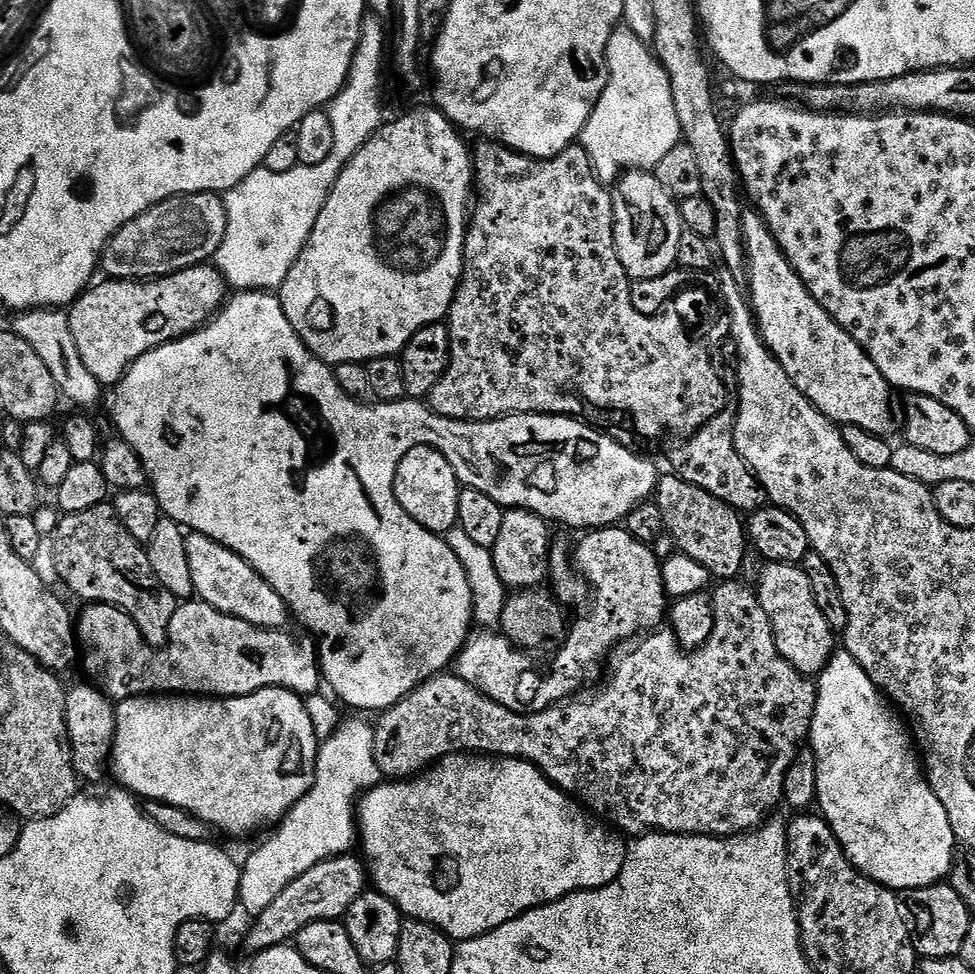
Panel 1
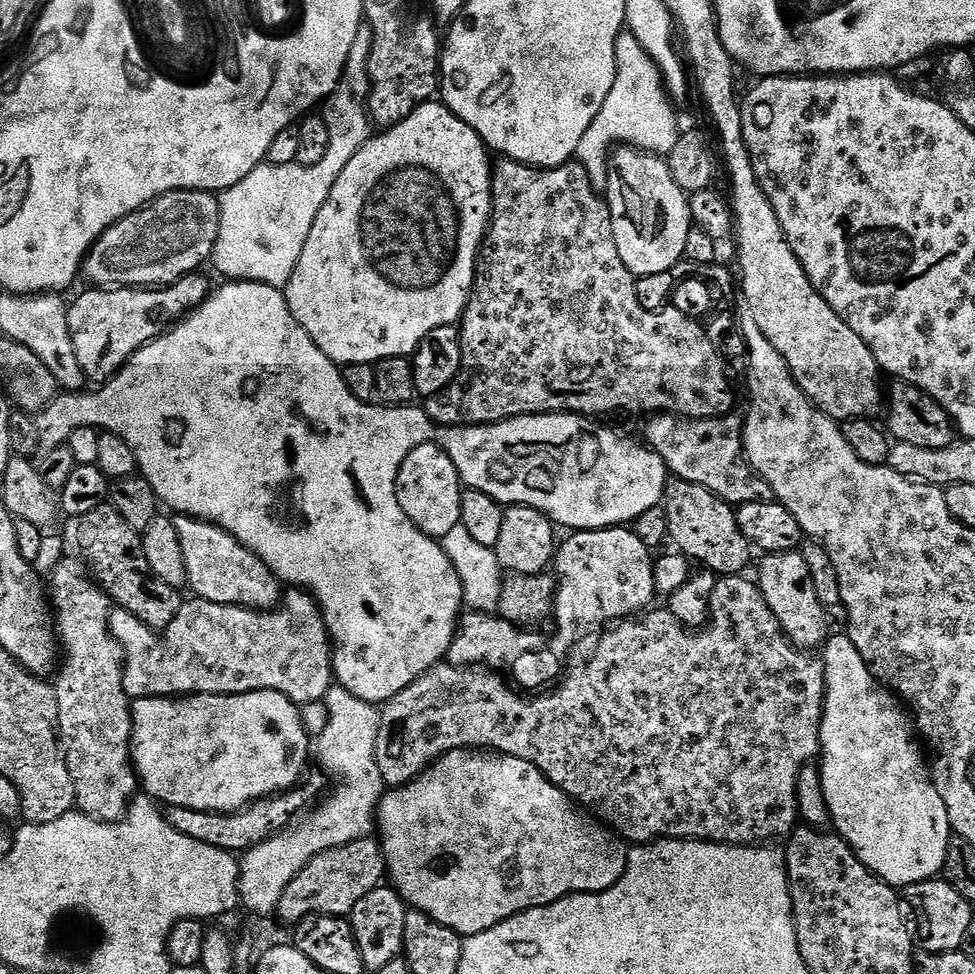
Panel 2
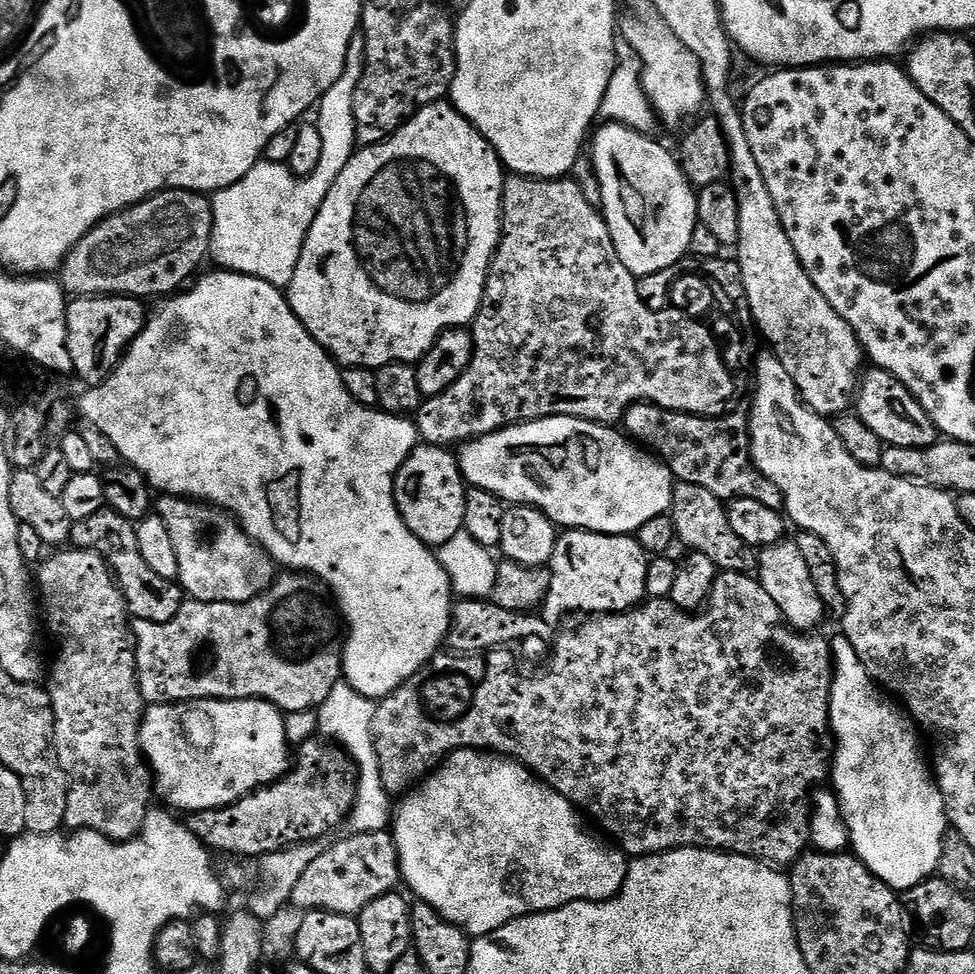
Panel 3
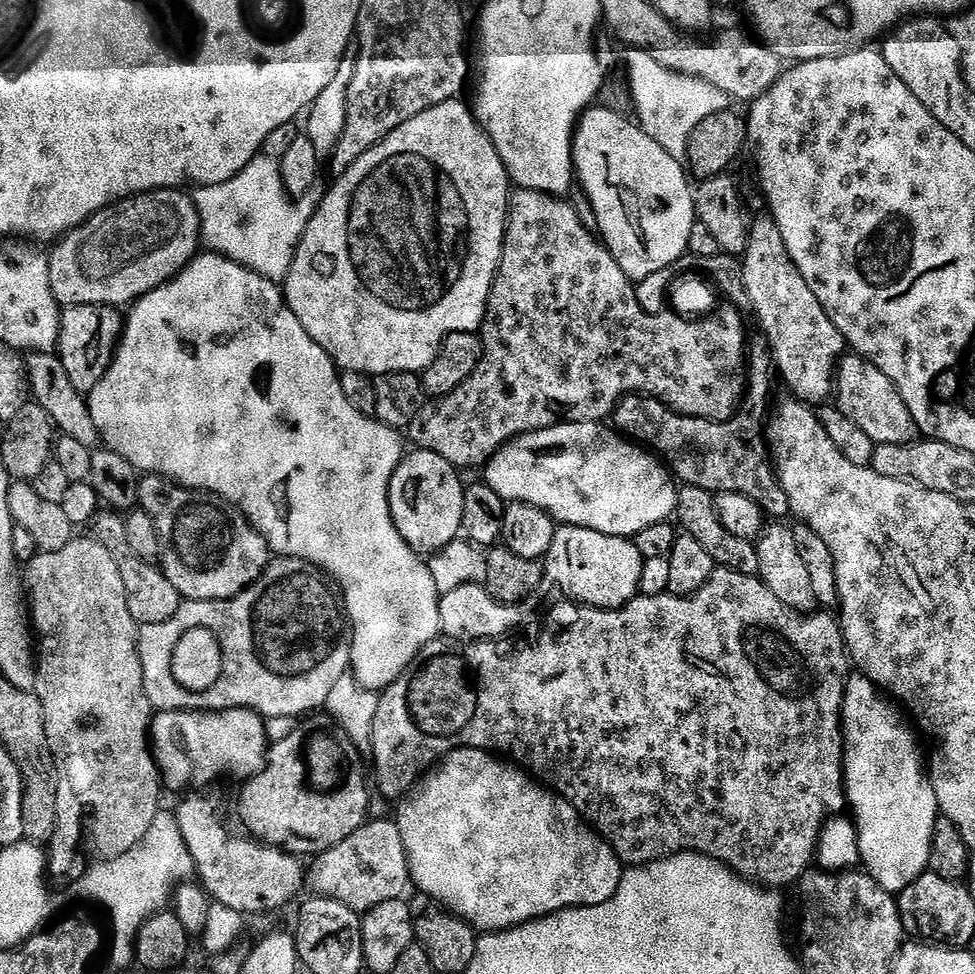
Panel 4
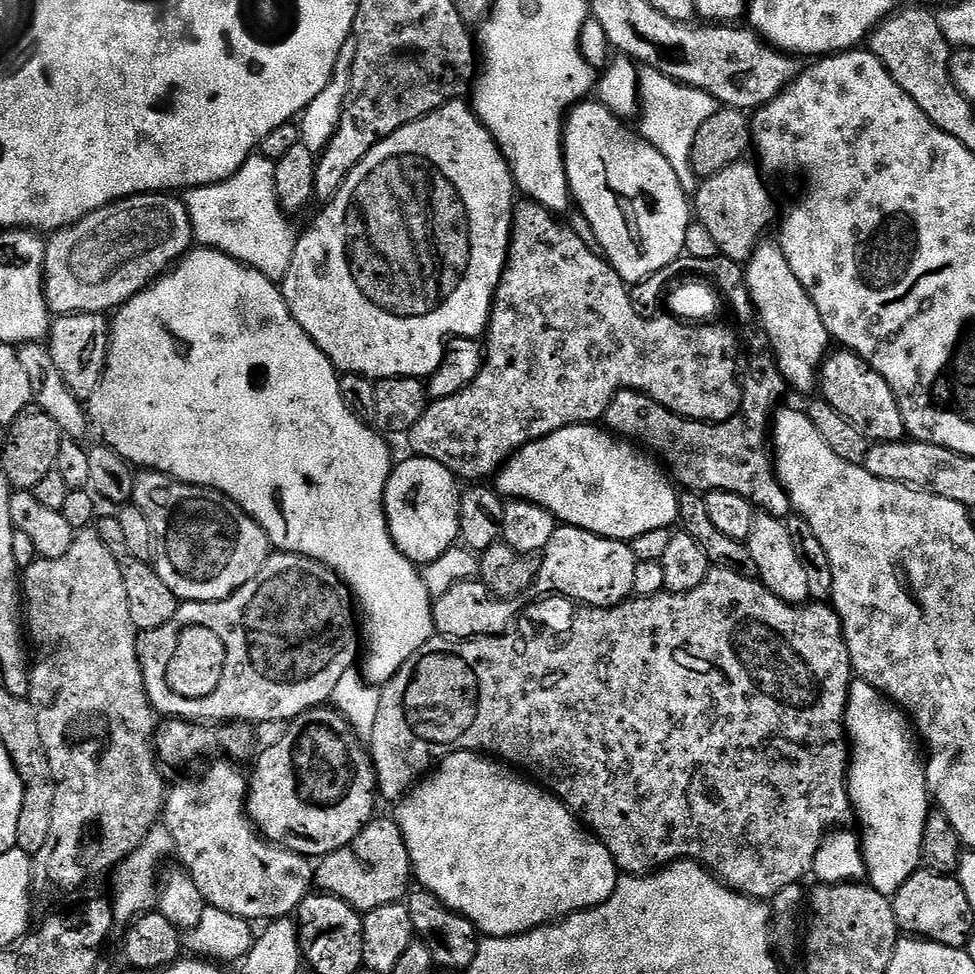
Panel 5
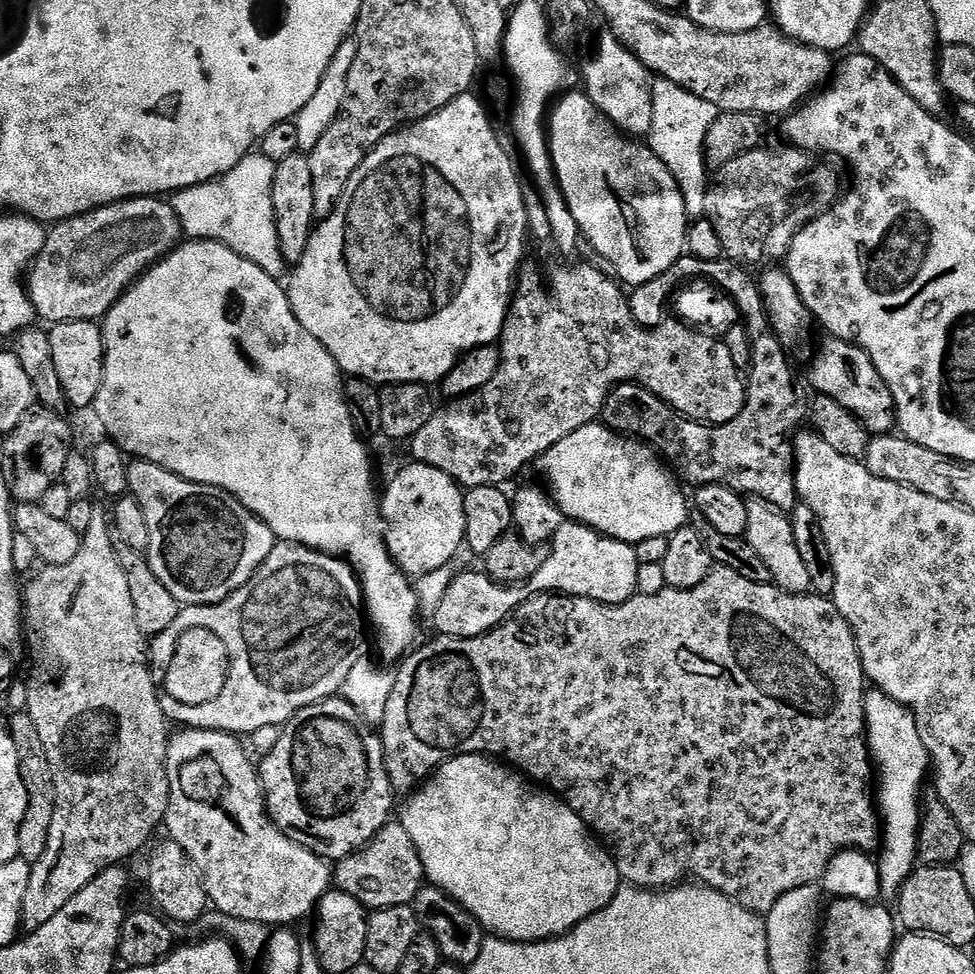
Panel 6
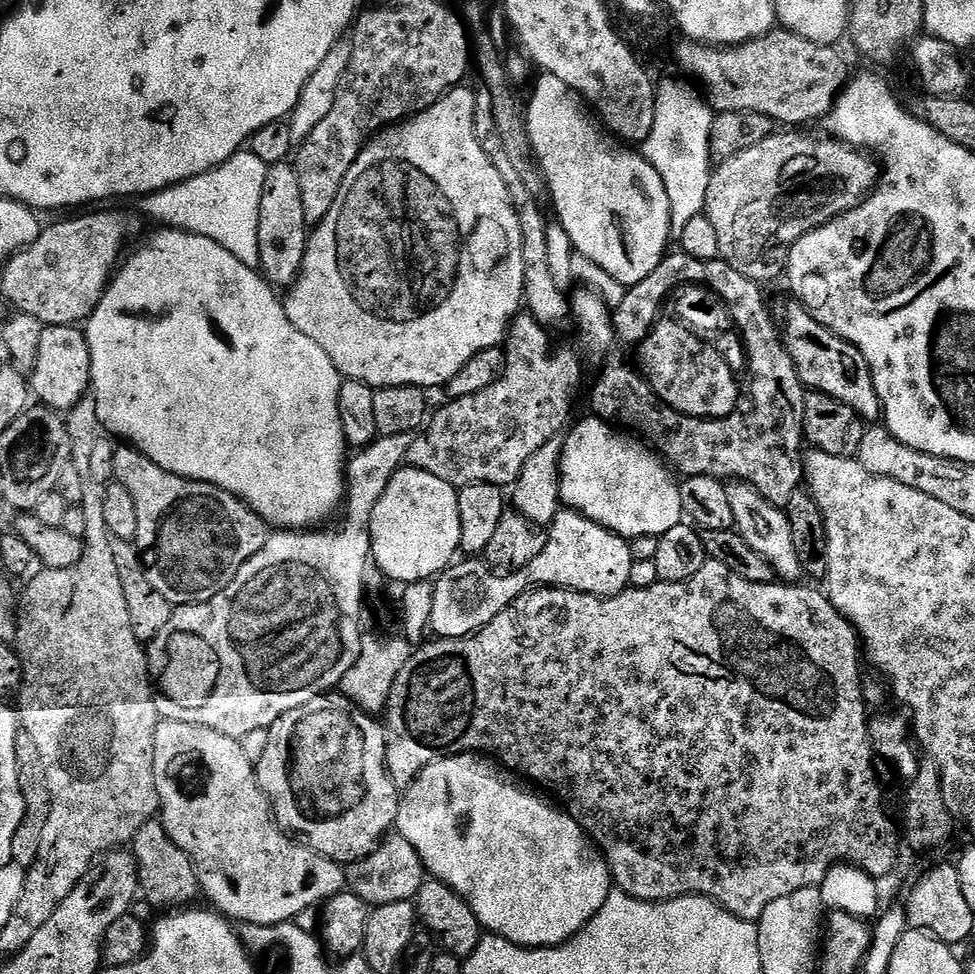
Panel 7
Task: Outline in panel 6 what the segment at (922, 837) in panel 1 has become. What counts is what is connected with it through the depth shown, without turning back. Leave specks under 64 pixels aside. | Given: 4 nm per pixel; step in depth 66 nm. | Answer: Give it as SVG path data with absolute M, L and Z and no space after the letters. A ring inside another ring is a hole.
M865 691L864 731L878 784L880 780L880 796L878 792L878 816L882 821L882 847L878 852L880 890L885 897L895 897L918 864L917 848L922 801L920 787L924 784L924 775L927 772L929 775L930 761L922 736L918 734L918 722L914 722L912 711L882 691Z

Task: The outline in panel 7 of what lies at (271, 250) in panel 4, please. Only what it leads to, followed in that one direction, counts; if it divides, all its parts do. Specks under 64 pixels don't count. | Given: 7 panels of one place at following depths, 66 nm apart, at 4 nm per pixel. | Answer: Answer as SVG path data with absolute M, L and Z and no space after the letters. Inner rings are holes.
M250 150L235 152L226 162L222 162L217 168L211 168L209 172L198 174L189 180L183 180L169 188L163 188L161 192L153 192L143 201L144 208L156 220L161 220L161 225L175 228L181 232L192 232L195 236L210 238L218 242L234 258L238 258L243 264L259 265L260 251L258 250L258 210L262 206L262 186L266 182L266 174L269 165L262 162Z

